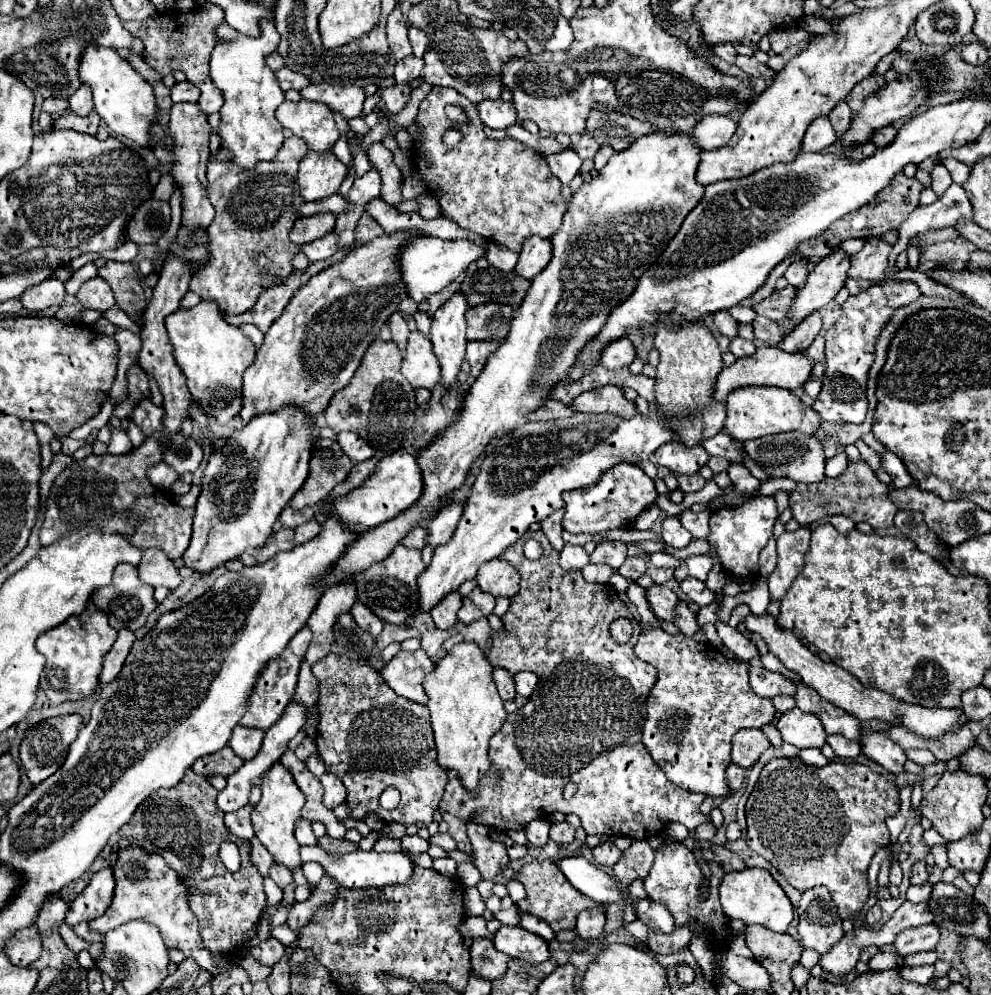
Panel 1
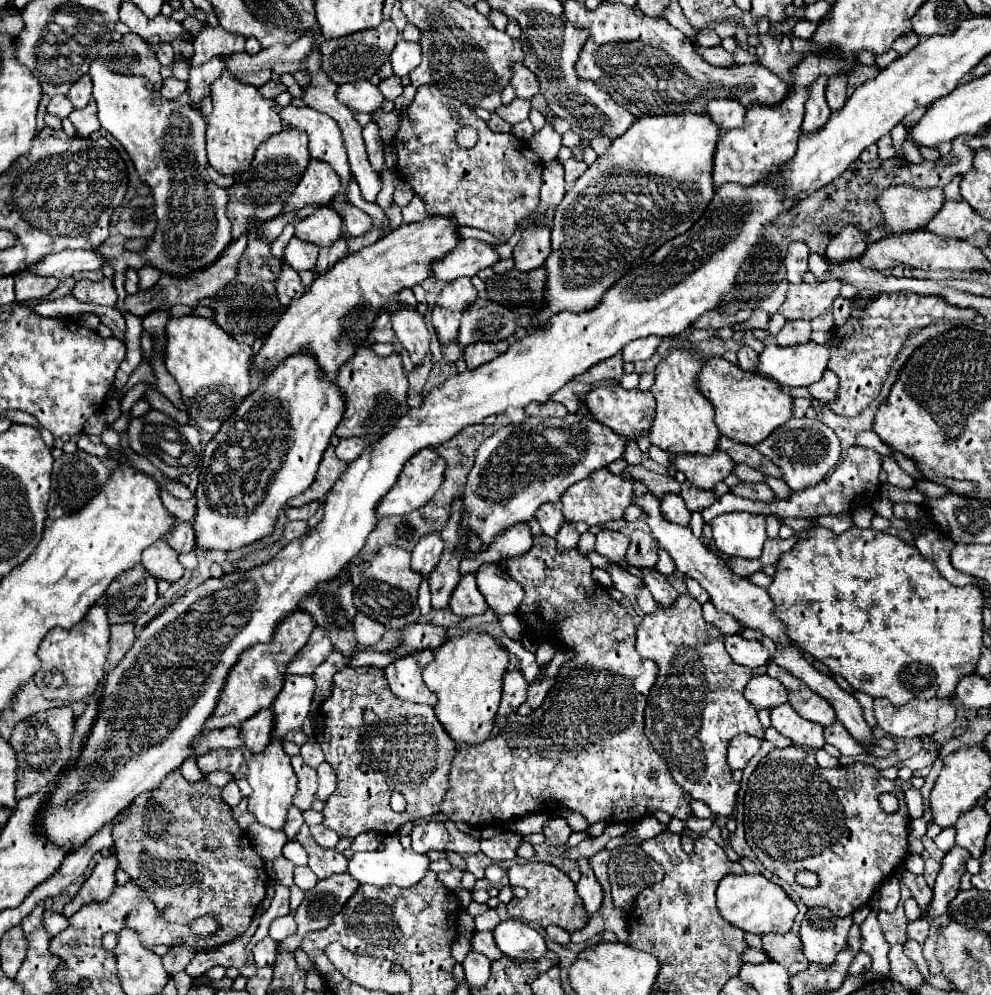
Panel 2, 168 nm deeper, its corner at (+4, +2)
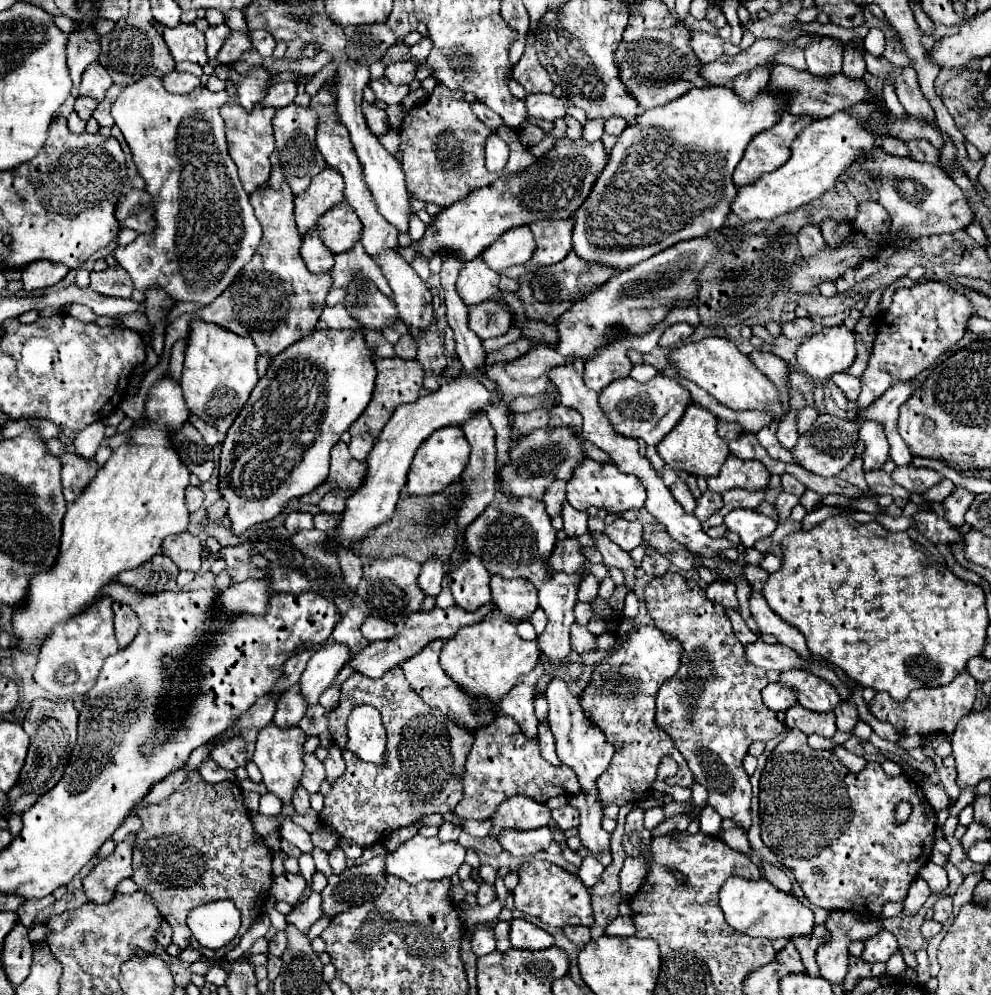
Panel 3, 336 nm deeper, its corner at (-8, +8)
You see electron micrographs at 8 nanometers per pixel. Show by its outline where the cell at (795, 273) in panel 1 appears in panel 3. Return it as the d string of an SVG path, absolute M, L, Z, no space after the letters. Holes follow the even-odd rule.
M804 225L796 235L796 241L800 245L800 255L804 253L804 257L810 257L824 247L824 237L818 225Z

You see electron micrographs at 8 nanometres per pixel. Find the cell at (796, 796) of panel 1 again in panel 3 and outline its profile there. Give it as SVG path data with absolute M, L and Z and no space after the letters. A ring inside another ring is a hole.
M790 729L768 755L760 777L762 841L778 857L778 861L792 871L812 905L866 913L868 917L878 915L882 913L884 903L906 899L910 883L918 877L920 867L928 863L934 847L936 811L928 803L922 787L908 775L902 773L898 777L888 777L880 763L868 763L864 771L852 773L832 751L816 751L806 743L806 739L808 737L798 729ZM904 799L912 803L914 811L906 823L896 825L894 807Z

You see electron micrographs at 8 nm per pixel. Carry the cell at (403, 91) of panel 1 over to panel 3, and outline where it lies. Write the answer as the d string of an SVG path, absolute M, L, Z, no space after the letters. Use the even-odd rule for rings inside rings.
M392 63L386 65L386 79L394 85L408 85L416 77L416 65L414 63Z

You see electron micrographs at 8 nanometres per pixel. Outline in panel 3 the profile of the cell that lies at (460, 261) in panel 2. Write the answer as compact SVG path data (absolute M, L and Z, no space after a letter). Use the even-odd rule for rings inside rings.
M528 227L506 231L496 243L492 243L484 253L484 261L492 265L494 271L502 271L504 267L524 265L532 259L536 251L536 241Z

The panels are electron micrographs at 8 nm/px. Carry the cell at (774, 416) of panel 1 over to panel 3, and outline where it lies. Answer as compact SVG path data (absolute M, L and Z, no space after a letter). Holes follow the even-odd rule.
M708 337L696 343L680 345L668 353L668 365L676 369L676 373L704 391L708 391L714 399L722 405L744 411L744 409L758 409L758 411L774 411L774 417L782 413L782 403L778 401L778 391L772 381L754 367L748 355L740 353L738 347L722 337Z

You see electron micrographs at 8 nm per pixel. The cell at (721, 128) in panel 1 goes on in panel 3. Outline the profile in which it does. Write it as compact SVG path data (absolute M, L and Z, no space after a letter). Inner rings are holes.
M764 63L764 65L758 65L756 69L744 71L744 73L740 73L740 75L732 81L732 87L736 89L736 93L738 93L744 101L752 101L752 97L754 97L758 91L762 91L764 87L768 87L770 69L772 69L772 63Z

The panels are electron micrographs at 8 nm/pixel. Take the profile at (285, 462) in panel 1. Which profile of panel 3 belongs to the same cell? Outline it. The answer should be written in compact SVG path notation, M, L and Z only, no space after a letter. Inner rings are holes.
M312 329L308 337L302 337L296 345L284 349L284 353L270 361L266 375L252 389L250 399L238 413L220 447L220 493L228 501L228 517L236 535L256 523L270 521L290 499L306 495L326 481L330 449L368 407L374 381L374 353L362 329Z

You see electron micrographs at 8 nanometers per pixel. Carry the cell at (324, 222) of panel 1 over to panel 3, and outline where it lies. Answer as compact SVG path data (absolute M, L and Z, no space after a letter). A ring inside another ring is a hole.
M342 201L340 205L324 213L324 217L320 217L316 231L332 253L344 253L350 251L356 241L360 241L362 223L356 217L354 209L346 201Z

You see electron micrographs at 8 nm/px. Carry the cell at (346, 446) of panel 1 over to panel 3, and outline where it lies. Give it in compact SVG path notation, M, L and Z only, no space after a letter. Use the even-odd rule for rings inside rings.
M370 433L356 435L356 437L352 437L352 441L348 443L350 455L352 455L354 459L358 459L358 461L366 461L366 457L368 457L372 445L374 445L374 437L372 437Z

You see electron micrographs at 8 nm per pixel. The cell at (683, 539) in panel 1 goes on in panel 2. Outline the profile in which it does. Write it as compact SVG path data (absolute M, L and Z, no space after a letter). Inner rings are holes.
M664 495L660 501L660 511L670 523L680 523L682 527L688 527L690 523L690 511L684 507L684 499L680 495Z

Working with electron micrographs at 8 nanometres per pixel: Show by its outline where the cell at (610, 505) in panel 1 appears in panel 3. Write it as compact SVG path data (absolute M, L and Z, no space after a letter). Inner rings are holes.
M586 457L584 461L580 461L580 465L576 465L572 481L568 481L568 503L580 511L586 511L588 507L598 507L608 509L608 513L620 513L628 509L642 509L644 501L646 491L642 483L632 475L620 473L612 463L596 463Z

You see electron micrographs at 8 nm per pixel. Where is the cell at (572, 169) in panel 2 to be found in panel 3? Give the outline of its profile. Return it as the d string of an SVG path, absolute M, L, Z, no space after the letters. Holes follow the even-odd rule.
M588 119L584 123L584 135L582 137L586 137L586 141L594 143L594 141L598 141L602 137L602 133L604 133L604 121L600 121L600 119Z

